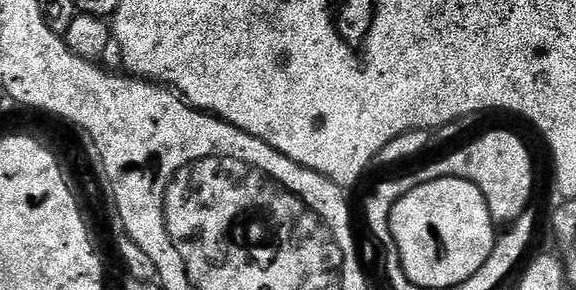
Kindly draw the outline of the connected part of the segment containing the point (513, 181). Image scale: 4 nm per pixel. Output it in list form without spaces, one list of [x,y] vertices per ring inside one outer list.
[[[493,129],[466,145],[461,145],[450,157],[441,157],[437,161],[438,170],[448,171],[452,176],[475,183],[491,211],[494,222],[512,223],[518,221],[530,208],[529,200],[533,197],[533,157],[525,146],[525,141],[517,133],[509,129]]]

